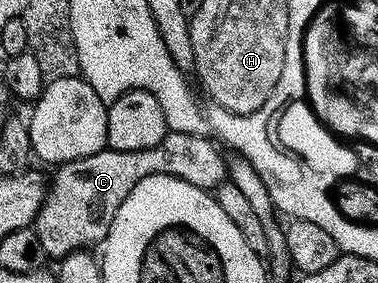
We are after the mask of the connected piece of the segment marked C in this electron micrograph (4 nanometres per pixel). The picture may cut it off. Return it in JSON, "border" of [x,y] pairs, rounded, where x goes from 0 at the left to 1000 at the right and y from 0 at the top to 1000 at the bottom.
{"border":[[[447,463],[418,512],[376,534],[299,534],[278,527],[225,562],[164,576],[146,594],[148,622],[132,633],[127,686],[95,760],[90,813],[111,852],[119,905],[156,922],[172,901],[214,880],[243,880],[272,862],[291,823],[312,724],[333,710],[344,668],[399,618],[471,625],[503,654],[558,678],[598,633],[595,537],[548,473]]]}

